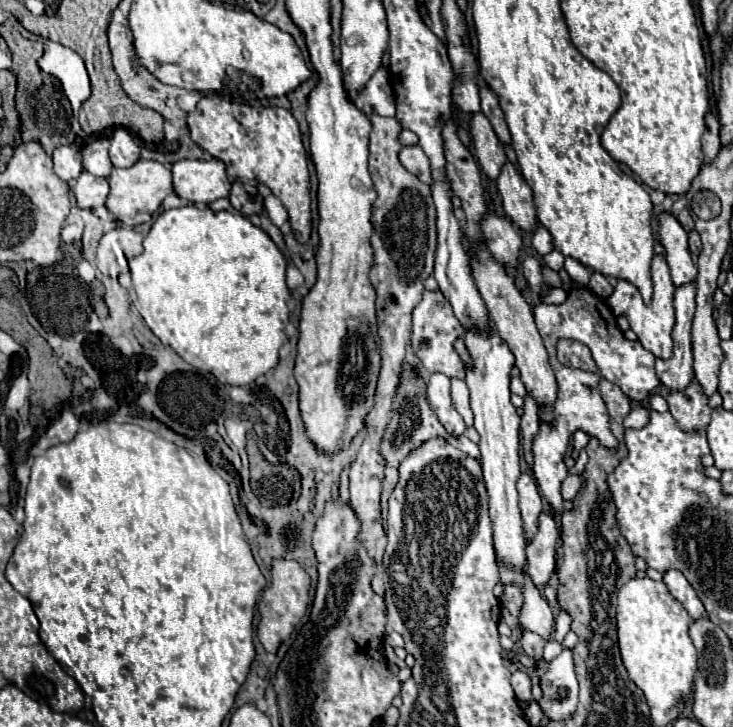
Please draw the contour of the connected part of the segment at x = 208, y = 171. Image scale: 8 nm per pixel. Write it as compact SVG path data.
M184 159L172 165L174 193L190 203L212 203L220 197L228 197L230 179L224 163L218 159Z

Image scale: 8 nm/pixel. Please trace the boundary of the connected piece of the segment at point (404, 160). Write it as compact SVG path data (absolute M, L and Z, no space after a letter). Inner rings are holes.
M412 145L412 147L402 147L400 151L400 163L412 173L416 175L420 181L424 183L432 183L432 173L430 173L430 161L426 157L426 153L422 151L420 145Z

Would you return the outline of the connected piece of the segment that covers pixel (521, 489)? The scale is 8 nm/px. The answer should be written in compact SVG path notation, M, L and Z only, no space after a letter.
M520 473L518 481L516 481L516 489L520 495L520 511L522 511L522 519L524 519L524 533L526 539L532 539L536 525L538 525L538 515L542 511L542 499L538 493L538 485L534 481L534 477L530 473Z

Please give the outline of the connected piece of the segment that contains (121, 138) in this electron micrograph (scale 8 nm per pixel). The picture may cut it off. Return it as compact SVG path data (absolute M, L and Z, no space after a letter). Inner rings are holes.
M118 127L110 139L110 161L114 167L132 167L140 157L140 147L136 145L130 131Z

